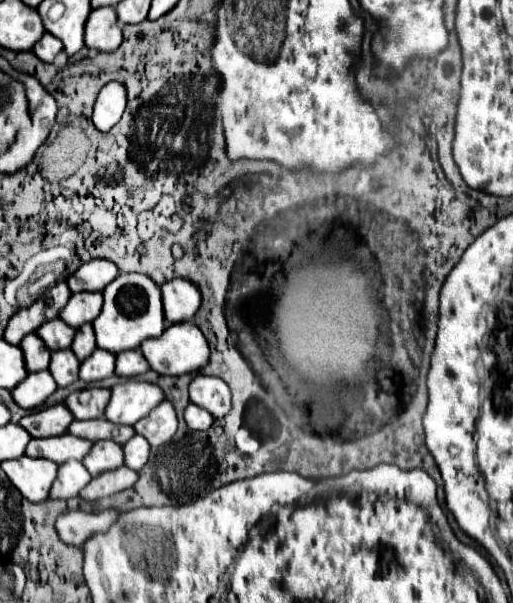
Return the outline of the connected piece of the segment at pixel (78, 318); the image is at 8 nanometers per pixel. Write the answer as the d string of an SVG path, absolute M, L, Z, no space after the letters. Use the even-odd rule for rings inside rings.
M80 291L76 295L72 295L72 299L68 301L68 305L60 311L60 319L66 321L70 327L80 327L84 323L92 323L96 319L96 315L100 315L102 311L102 293L92 295L92 291Z

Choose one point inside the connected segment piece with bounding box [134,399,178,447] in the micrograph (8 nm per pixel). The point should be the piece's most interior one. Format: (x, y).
(159, 427)

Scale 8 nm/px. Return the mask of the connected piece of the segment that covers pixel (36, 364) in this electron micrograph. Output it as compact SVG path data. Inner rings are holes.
M36 333L26 335L22 339L20 347L24 351L24 361L26 361L26 367L28 367L30 373L48 369L48 359L50 359L52 353L48 351L48 347L44 347L44 341Z

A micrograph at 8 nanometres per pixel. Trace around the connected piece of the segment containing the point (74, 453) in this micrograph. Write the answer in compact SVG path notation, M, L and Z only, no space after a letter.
M64 433L58 437L32 439L26 447L26 455L28 457L46 457L46 459L54 457L52 461L56 461L60 465L60 463L66 463L70 459L82 461L88 455L92 445L94 443L90 439L82 439L82 437Z

